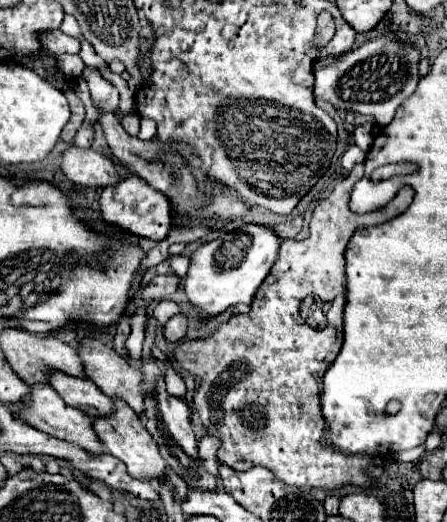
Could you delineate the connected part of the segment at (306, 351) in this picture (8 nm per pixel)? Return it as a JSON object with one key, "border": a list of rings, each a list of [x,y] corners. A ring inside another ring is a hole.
{"border":[[[356,165],[332,195],[320,201],[310,221],[308,239],[280,243],[276,265],[272,265],[272,271],[260,285],[250,313],[234,315],[210,339],[178,343],[174,351],[180,369],[200,379],[194,405],[208,433],[222,439],[218,459],[234,471],[264,465],[286,485],[334,491],[344,485],[370,489],[374,483],[368,467],[384,463],[374,455],[358,455],[356,459],[344,455],[334,445],[324,445],[326,421],[316,377],[322,379],[340,353],[344,323],[328,323],[324,329],[312,329],[302,321],[298,311],[302,299],[310,293],[332,293],[330,299],[340,293],[338,297],[344,299],[344,253],[354,231],[366,225],[380,225],[400,215],[412,203],[412,191],[404,187],[388,207],[366,215],[352,213],[348,207],[350,191],[362,175],[364,165]],[[184,349],[196,349],[196,353],[182,359],[180,351]]]}

